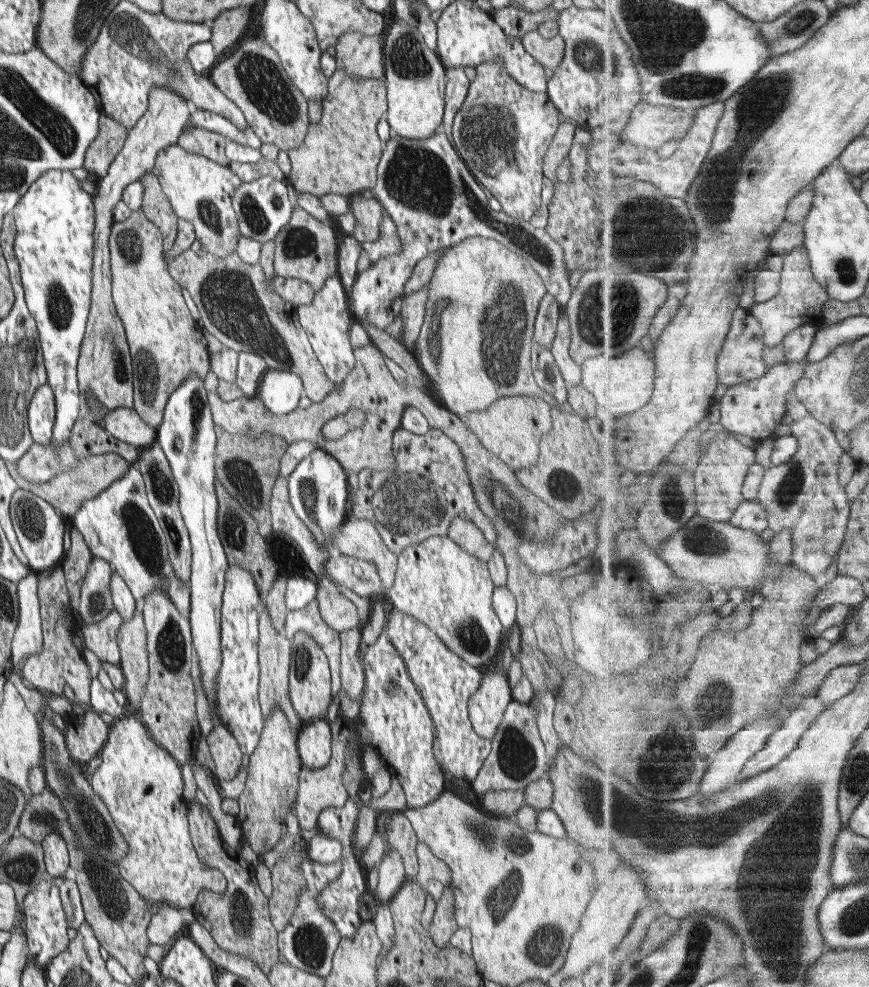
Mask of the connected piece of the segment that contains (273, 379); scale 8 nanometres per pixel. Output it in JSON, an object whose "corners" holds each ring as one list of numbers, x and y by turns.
{"corners":[[269,369,258,386,257,399,274,415,292,413,304,395,302,379,292,372]]}

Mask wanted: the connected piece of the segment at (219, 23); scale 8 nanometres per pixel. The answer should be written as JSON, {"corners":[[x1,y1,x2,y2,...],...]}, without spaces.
{"corners":[[236,7,222,11,215,19,211,20,211,37,208,41,215,52,220,55,232,46,237,46,246,32,248,23,251,22,251,8]]}

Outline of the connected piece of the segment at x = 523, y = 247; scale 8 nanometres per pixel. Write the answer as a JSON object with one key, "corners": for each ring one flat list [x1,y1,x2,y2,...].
{"corners":[[441,126,432,137,424,140,411,141,393,134,385,142,377,168,377,181,371,191,394,221,401,250,383,256,357,275,348,294,348,303,355,320,369,322,384,332,401,313,404,284,412,276,418,261,426,258,430,252,460,245,470,236,484,236,501,242,507,249,529,261,556,302,570,300,572,288,568,282,562,245,546,229,535,228,530,221,514,218,502,210,490,209,480,185,457,150,454,150]]}

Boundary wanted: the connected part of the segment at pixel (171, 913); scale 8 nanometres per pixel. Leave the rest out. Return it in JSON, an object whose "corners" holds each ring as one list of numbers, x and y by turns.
{"corners":[[160,904,159,911,153,914,147,928,149,944,169,947,174,941,172,936,184,934,188,924,195,921,191,908,178,908,171,904]]}

